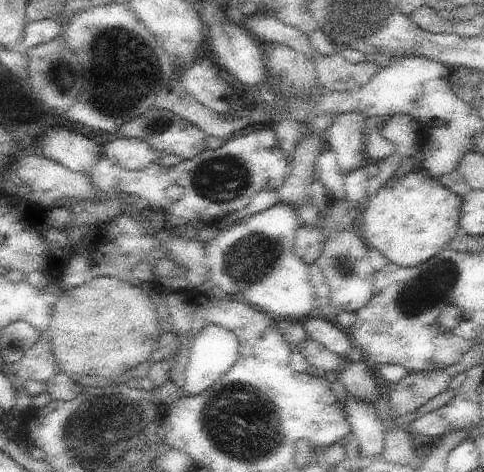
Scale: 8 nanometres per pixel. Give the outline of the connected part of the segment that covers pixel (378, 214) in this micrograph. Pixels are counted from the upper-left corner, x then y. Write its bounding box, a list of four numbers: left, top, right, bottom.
[364,169,463,267]

